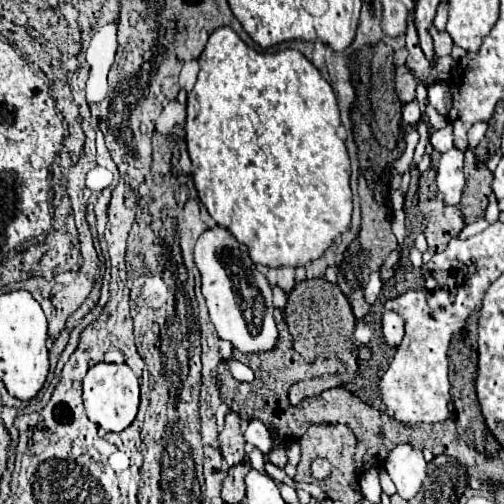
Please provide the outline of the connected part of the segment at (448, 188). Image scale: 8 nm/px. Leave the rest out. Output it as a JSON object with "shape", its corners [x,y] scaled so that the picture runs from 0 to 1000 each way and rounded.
{"shape":[[[903,290],[887,302],[875,306],[871,325],[867,325],[867,373],[879,397],[895,409],[907,409],[915,397],[915,381],[923,369],[923,349],[919,349],[919,302],[907,298]]]}

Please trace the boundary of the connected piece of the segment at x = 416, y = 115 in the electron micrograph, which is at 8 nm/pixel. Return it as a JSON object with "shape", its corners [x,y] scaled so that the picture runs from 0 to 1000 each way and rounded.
{"shape":[[[819,198],[819,202],[812,202],[812,206],[800,210],[800,238],[804,238],[804,246],[823,250],[831,242],[831,234],[835,234],[835,222],[831,222],[827,198]]]}

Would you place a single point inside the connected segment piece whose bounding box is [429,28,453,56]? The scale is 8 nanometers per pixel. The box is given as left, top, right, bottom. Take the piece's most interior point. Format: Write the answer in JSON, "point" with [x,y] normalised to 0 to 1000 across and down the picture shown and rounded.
{"point":[879,87]}

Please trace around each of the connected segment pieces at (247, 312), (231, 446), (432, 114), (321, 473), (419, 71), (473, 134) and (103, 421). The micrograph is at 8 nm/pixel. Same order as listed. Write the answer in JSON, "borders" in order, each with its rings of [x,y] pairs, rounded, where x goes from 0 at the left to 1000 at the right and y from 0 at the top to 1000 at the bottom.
{"borders":[[[[431,448],[399,464],[387,484],[387,524],[399,540],[399,579],[411,595],[419,639],[438,675],[462,683],[478,702],[514,702],[550,683],[550,647],[542,635],[538,567],[494,512],[490,488],[474,484],[454,456]]],[[[454,817],[446,829],[446,849],[435,861],[438,901],[454,925],[470,925],[486,917],[486,869],[474,845],[478,829],[466,817]]],[[[847,206],[847,230],[851,230],[851,246],[855,246],[863,258],[887,250],[887,238],[883,238],[859,210],[851,210],[851,206]]],[[[625,909],[617,917],[617,944],[625,952],[649,952],[657,944],[657,921],[649,909]]],[[[812,36],[812,60],[804,67],[804,83],[808,83],[808,99],[812,99],[812,115],[808,115],[808,131],[827,147],[827,155],[839,155],[843,147],[859,147],[863,163],[871,159],[863,135],[855,131],[855,123],[843,115],[843,107],[835,103],[835,91],[831,91],[831,79],[827,79],[827,63],[823,63],[823,52],[819,52],[819,36]]],[[[946,242],[946,246],[935,250],[931,270],[927,270],[927,274],[931,274],[931,298],[942,298],[942,290],[958,278],[962,258],[966,258],[966,246],[962,246],[962,242]]],[[[196,718],[177,730],[165,750],[165,802],[181,837],[188,837],[208,857],[240,857],[248,853],[272,825],[272,806],[278,800],[276,750],[252,722],[212,722]]]]}

